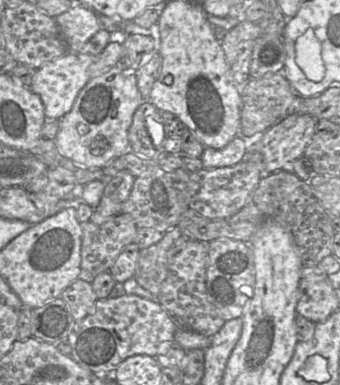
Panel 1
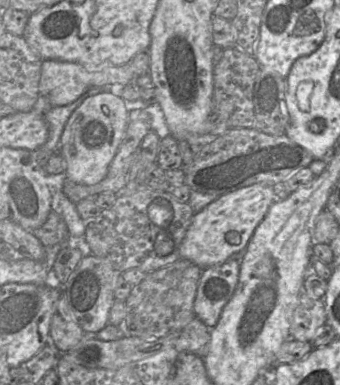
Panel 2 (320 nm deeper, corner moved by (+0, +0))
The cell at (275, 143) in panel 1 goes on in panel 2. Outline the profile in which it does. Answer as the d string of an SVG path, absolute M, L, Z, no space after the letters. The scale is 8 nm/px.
M257 183L226 193L194 214L180 247L180 258L202 269L222 264L246 250L256 228L275 202L274 186Z

